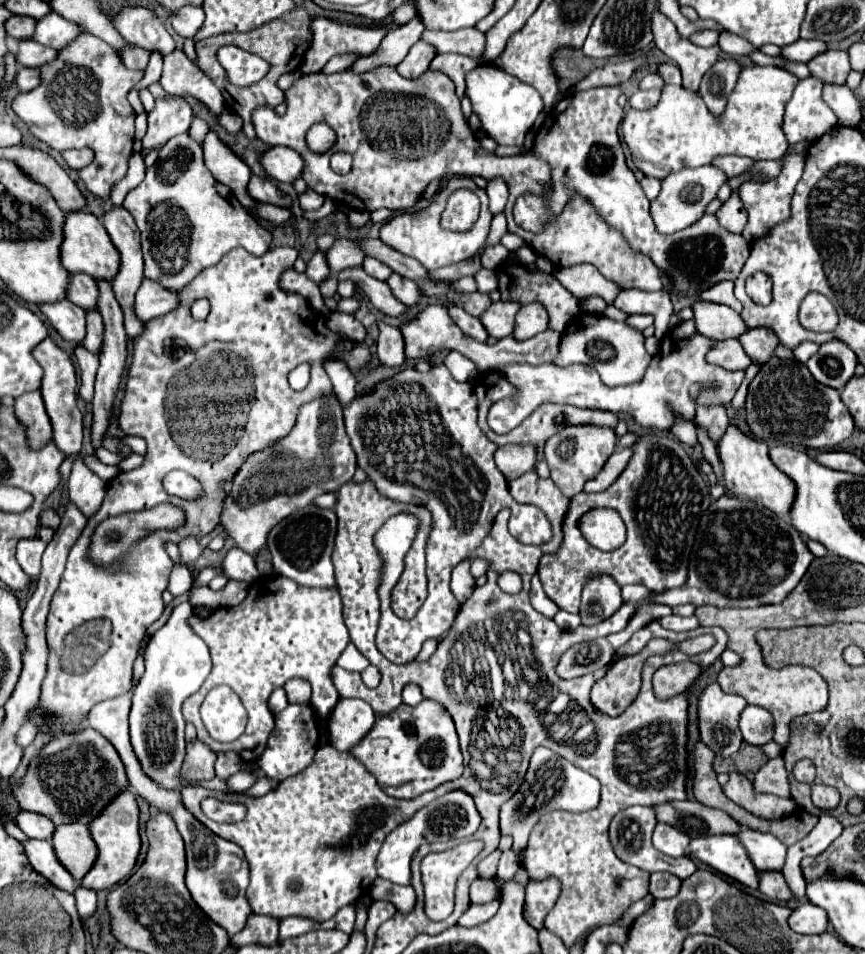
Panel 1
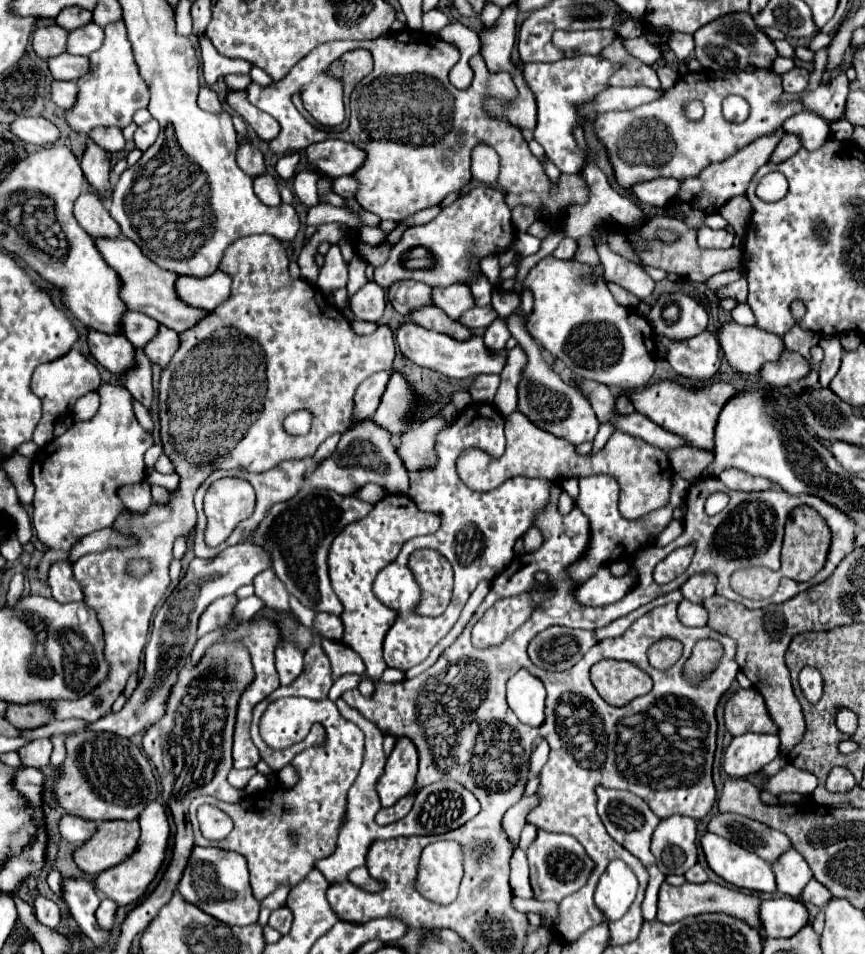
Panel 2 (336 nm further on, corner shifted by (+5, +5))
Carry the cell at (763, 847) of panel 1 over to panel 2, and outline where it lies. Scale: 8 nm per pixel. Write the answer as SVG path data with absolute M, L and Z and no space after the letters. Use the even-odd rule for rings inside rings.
M794 849L780 855L780 859L776 859L776 863L772 863L772 871L776 875L778 891L784 895L790 895L790 897L800 897L800 891L812 879L812 871L810 871L808 863Z

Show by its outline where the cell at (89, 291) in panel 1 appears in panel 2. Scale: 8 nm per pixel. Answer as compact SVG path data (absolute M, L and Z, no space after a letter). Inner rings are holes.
M126 311L120 319L120 331L134 347L144 347L156 335L158 325L158 321L134 311Z

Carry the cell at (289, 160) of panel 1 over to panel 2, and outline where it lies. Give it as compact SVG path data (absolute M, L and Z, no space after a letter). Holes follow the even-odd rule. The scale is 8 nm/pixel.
M322 141L306 147L308 165L326 177L340 177L354 173L362 161L364 153L346 141Z

